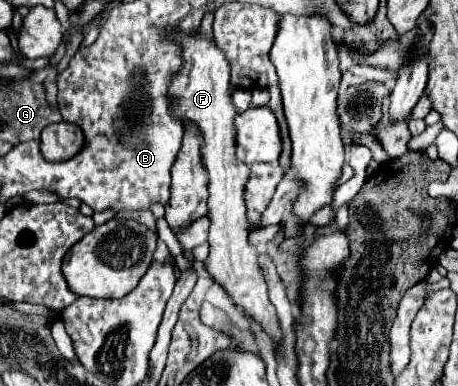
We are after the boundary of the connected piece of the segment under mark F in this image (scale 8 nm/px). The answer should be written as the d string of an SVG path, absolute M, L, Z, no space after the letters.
M196 33L190 35L178 35L178 41L184 47L184 67L176 75L176 79L170 85L170 97L172 97L172 113L176 113L180 119L190 119L198 123L198 129L204 137L202 145L202 157L208 167L210 183L208 183L208 217L212 221L210 225L210 255L206 259L206 267L214 281L224 285L228 295L234 299L236 305L240 305L246 315L250 315L260 327L270 335L270 339L276 343L280 339L280 327L276 319L276 311L272 303L268 301L266 283L258 267L258 251L256 247L248 245L248 227L246 221L246 209L244 209L244 185L248 181L248 167L236 159L234 155L234 117L236 109L230 101L230 65L216 49L214 41L200 39Z

